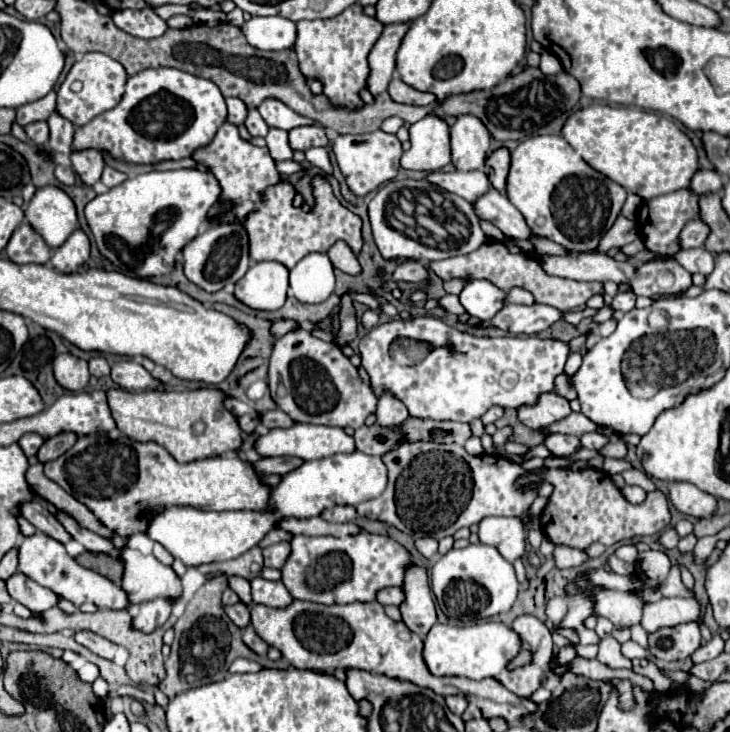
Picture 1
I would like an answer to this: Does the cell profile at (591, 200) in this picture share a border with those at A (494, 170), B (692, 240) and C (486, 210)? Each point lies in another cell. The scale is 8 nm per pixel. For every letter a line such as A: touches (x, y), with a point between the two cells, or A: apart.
A: touches (508, 172)
B: apart
C: touches (521, 213)

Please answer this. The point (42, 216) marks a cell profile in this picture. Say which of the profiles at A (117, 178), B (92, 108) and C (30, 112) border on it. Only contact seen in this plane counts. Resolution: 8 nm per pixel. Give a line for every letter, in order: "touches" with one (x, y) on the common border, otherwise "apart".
A: apart
B: apart
C: apart

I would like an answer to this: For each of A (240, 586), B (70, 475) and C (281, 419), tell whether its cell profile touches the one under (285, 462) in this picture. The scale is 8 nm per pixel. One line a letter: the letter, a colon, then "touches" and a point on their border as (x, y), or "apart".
A: apart
B: touches (255, 468)
C: apart

